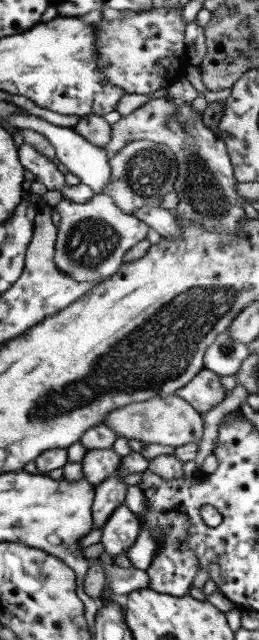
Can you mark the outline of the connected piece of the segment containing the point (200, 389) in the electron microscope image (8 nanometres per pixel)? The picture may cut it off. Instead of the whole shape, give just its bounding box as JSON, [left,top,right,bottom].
[174,368,226,414]

